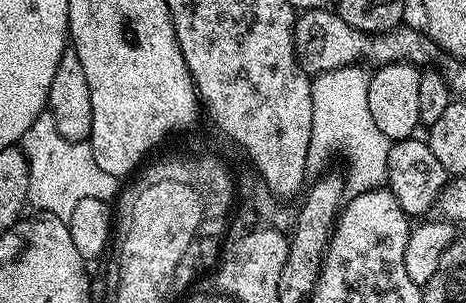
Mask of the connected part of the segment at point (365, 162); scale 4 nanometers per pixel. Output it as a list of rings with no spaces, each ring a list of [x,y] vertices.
[[[361,64],[345,65],[330,73],[319,73],[313,78],[312,139],[308,147],[307,166],[322,169],[329,157],[339,153],[346,160],[344,185],[351,194],[367,193],[386,185],[388,151],[392,142],[388,135],[376,131],[376,123],[368,112],[368,83],[370,73]]]

